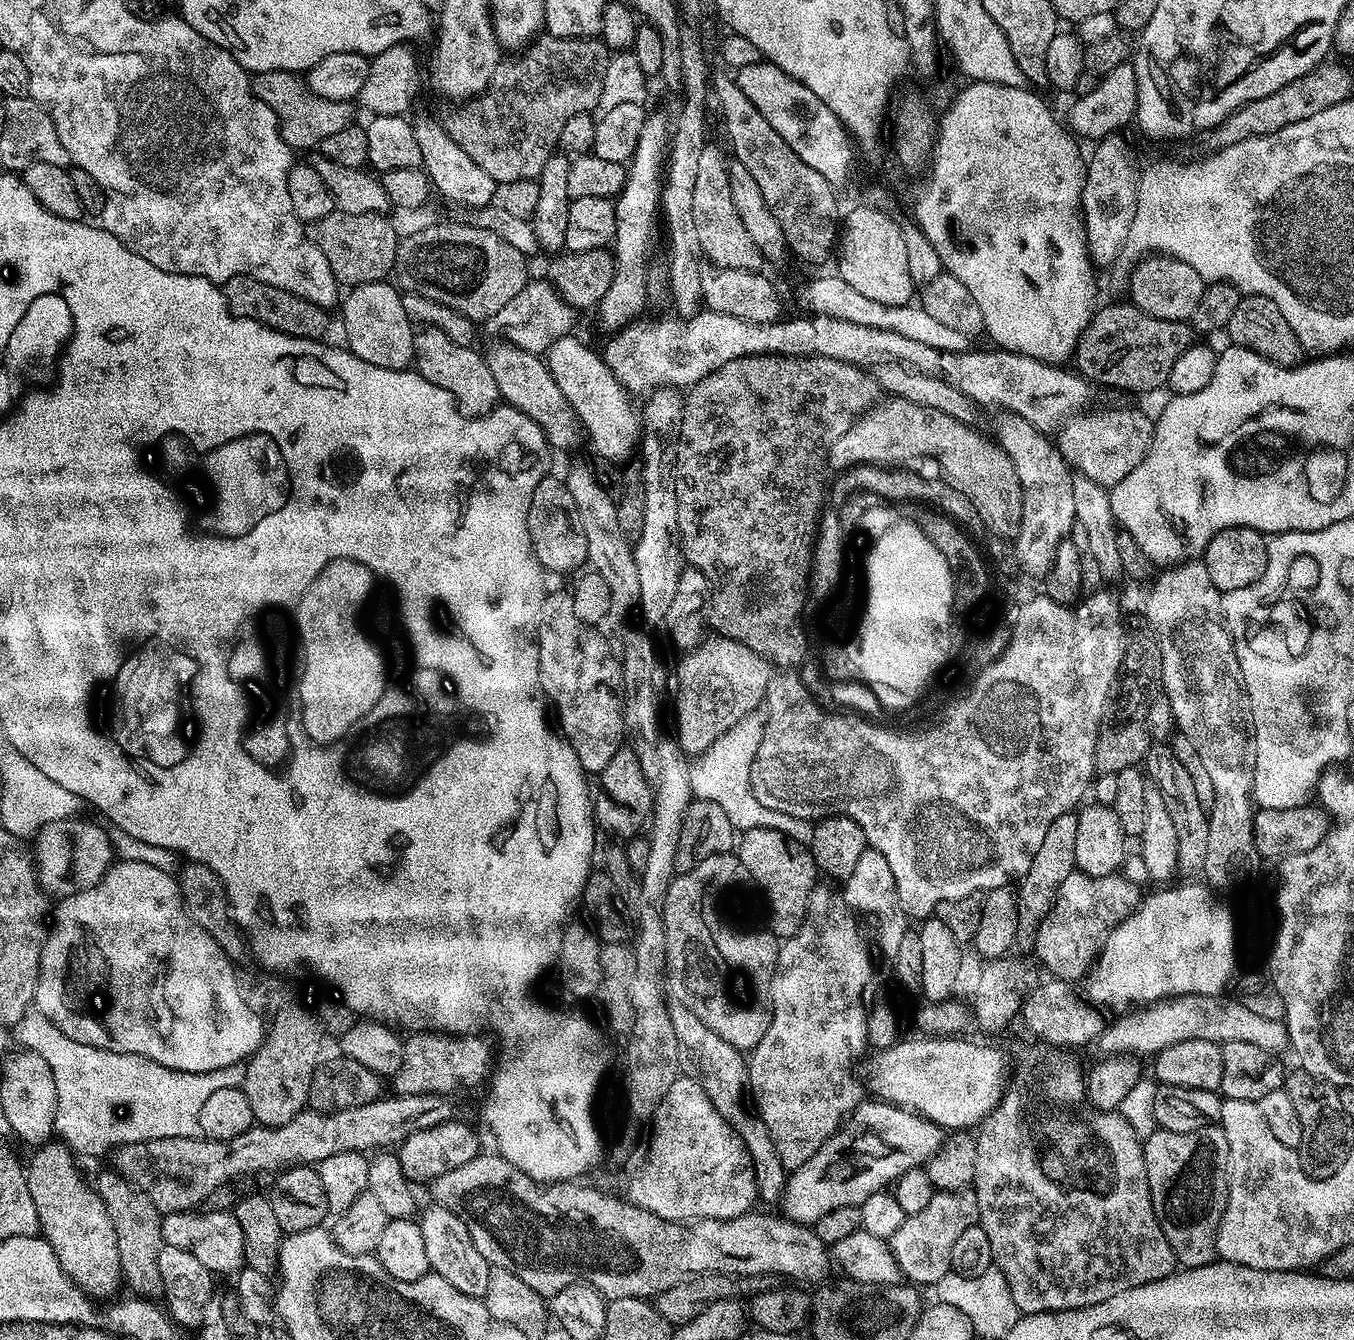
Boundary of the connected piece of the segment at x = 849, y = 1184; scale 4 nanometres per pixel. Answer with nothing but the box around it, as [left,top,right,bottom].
[782,1098,945,1226]

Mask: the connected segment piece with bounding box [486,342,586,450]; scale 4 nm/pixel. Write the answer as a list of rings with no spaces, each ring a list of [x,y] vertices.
[[[500,342],[497,345],[492,353],[487,353],[486,359],[494,382],[498,382],[501,401],[534,421],[553,449],[576,448],[585,443],[584,425],[578,414],[574,414],[574,406],[566,402],[566,394],[558,390],[558,382],[554,382],[547,363],[537,353],[515,348],[513,344]]]

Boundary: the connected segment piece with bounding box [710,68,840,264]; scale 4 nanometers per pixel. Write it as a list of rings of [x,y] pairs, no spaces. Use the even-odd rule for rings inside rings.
[[[719,69],[711,73],[710,90],[718,100],[735,161],[753,175],[766,206],[783,226],[789,251],[808,264],[824,263],[829,256],[831,259],[838,240],[840,211],[835,187],[783,141],[774,126],[759,113],[754,102],[742,93],[735,77],[727,69]]]

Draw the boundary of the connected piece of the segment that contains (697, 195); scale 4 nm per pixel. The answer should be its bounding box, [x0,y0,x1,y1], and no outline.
[694,142,766,272]

